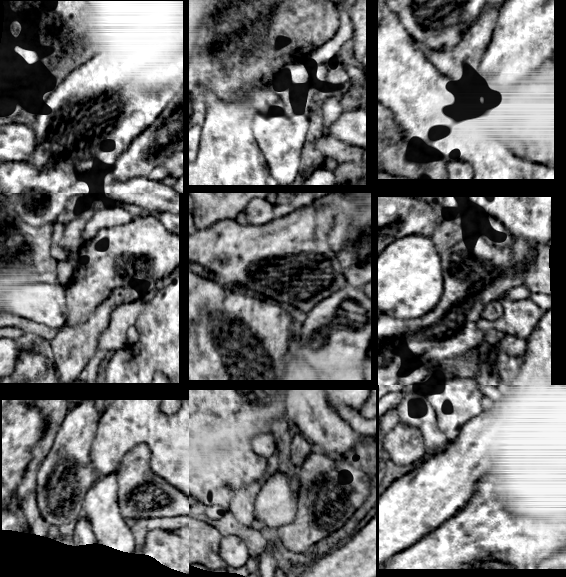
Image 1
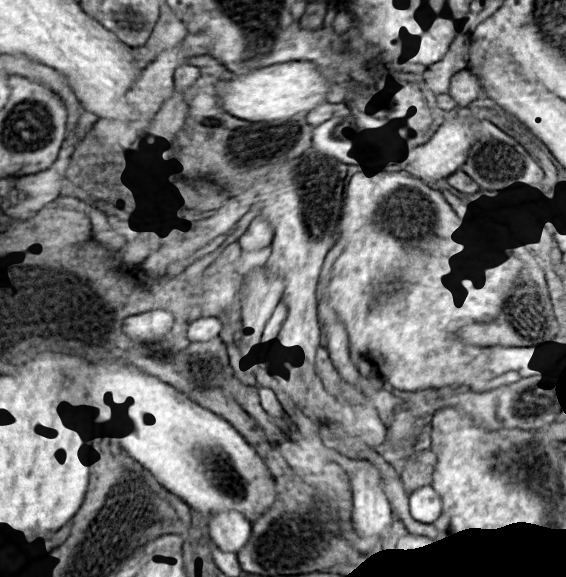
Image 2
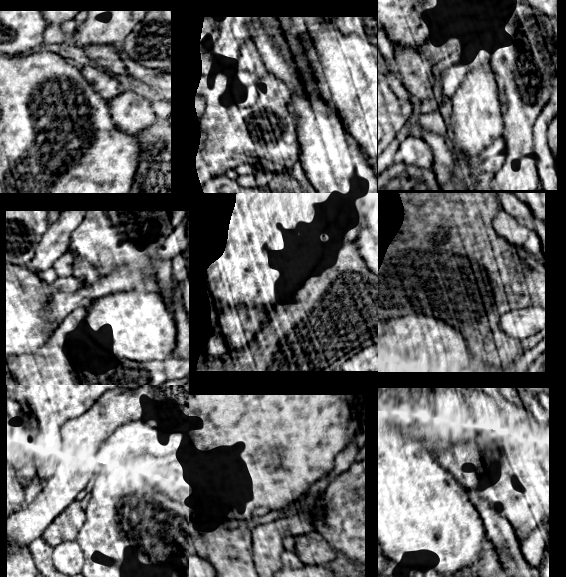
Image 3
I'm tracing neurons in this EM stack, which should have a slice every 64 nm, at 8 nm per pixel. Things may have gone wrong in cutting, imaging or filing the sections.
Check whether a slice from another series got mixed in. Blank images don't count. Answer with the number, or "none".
none

